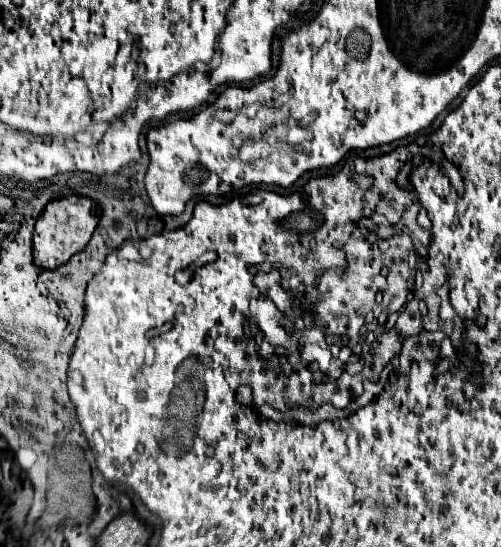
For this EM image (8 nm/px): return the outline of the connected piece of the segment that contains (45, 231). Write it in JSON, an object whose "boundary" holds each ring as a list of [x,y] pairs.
{"boundary":[[[65,196],[49,202],[43,214],[37,218],[33,232],[33,256],[39,268],[57,268],[77,252],[81,252],[91,240],[101,218],[101,206],[85,196]]]}

